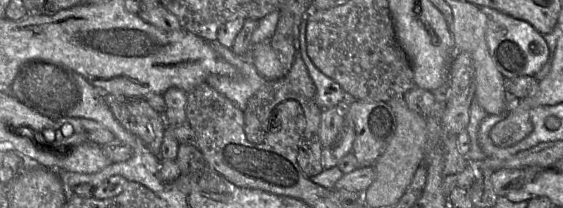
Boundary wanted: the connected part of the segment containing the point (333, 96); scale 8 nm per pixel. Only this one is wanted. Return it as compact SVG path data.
M306 21L299 28L299 49L307 72L316 88L315 102L321 110L332 107L343 107L349 99L341 86L315 67L307 54Z

